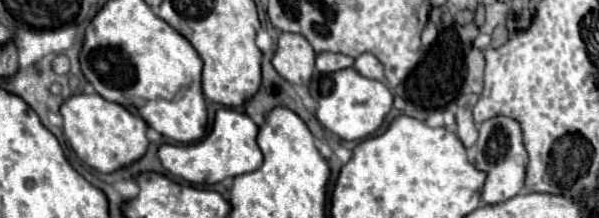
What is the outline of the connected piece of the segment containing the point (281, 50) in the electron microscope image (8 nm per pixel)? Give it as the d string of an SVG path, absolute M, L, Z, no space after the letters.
M281 33L273 53L273 67L289 83L307 85L315 69L315 51L299 33Z

